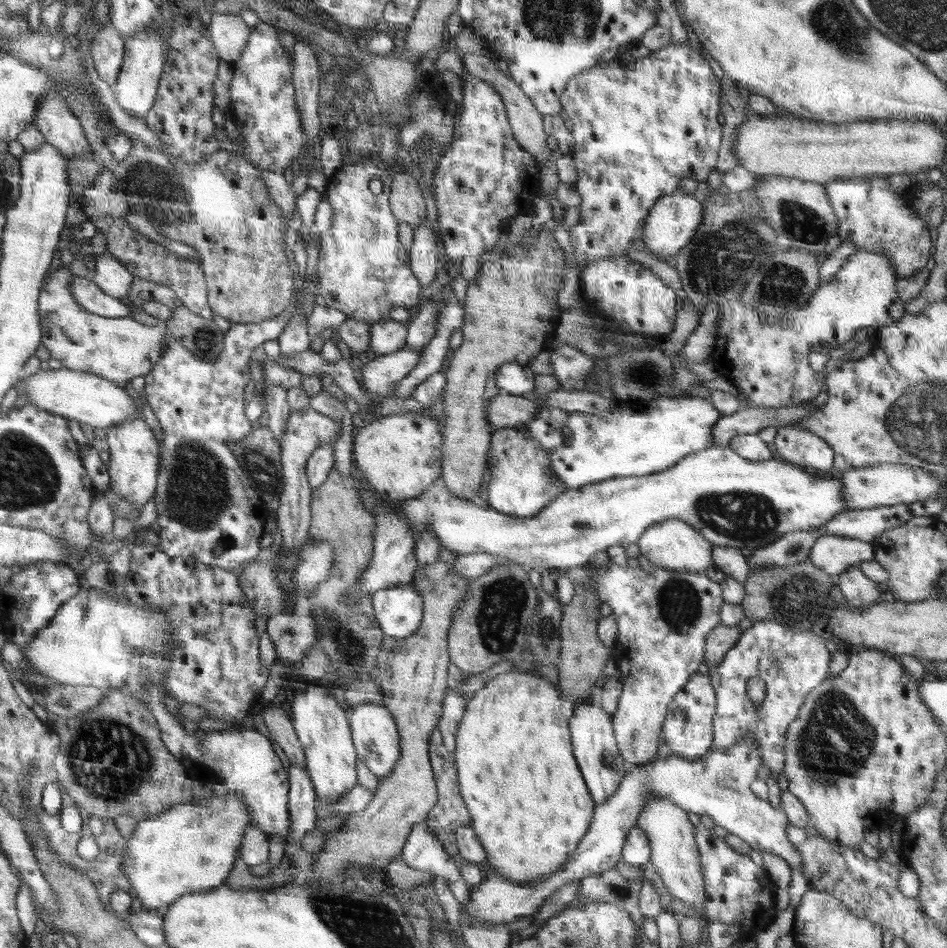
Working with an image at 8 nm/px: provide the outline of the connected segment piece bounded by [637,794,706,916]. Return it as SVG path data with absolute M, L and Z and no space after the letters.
M651 794L651 798L647 798L647 805L643 808L643 812L637 817L637 825L647 834L651 846L652 854L650 854L650 862L656 867L658 874L663 880L664 888L676 898L680 898L684 904L694 906L694 908L705 916L706 886L704 874L701 870L701 854L700 848L697 846L696 834L694 834L694 826L688 822L686 812L680 806L676 806L671 800L659 794Z

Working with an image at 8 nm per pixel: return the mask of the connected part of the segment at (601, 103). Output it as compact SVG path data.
M668 45L660 50L651 51L642 59L636 59L634 67L620 66L617 62L606 66L594 67L577 74L569 81L561 94L561 106L565 109L564 114L568 115L568 120L572 122L572 140L574 147L570 152L570 157L574 160L578 174L578 183L572 185L573 189L582 197L580 208L582 219L570 228L570 248L573 250L577 267L583 271L583 266L588 262L597 261L599 258L612 257L614 254L622 255L626 251L632 250L632 240L642 240L645 233L645 222L649 218L649 212L658 200L666 195L674 193L679 189L686 178L692 178L697 184L708 180L710 172L716 168L718 160L718 150L720 150L720 140L724 140L724 133L720 132L718 124L718 98L720 98L720 86L716 82L716 76L712 76L712 70L708 62L696 52L690 45Z

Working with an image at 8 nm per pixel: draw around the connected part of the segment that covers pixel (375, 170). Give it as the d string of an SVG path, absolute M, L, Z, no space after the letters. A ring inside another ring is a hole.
M358 158L351 165L344 164L329 179L325 186L327 189L324 195L328 197L334 214L330 228L320 235L319 259L315 266L323 302L346 314L348 319L361 320L370 325L391 319L390 311L397 306L410 309L419 304L422 289L421 283L413 273L410 258L400 242L398 234L400 222L394 216L393 209L389 205L393 178L387 169L380 169L374 162L370 162L366 158ZM371 180L382 182L383 189L380 194L374 194L368 188Z

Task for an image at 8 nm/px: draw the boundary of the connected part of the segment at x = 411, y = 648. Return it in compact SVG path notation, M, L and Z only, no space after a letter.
M441 546L434 564L417 567L413 582L425 602L424 620L412 637L386 637L386 646L382 646L382 654L378 654L378 672L384 680L380 686L384 698L388 698L384 704L388 710L394 710L394 718L398 718L397 730L402 730L402 762L398 762L398 770L394 770L390 778L379 780L372 800L364 810L346 815L344 826L327 834L322 851L314 858L313 872L321 882L344 882L350 864L356 864L361 871L366 866L386 868L401 857L413 826L427 820L426 814L436 804L437 782L430 770L428 738L438 728L445 708L450 666L446 648L449 632L446 630L452 628L454 612L460 608L471 581L451 570L460 555Z

